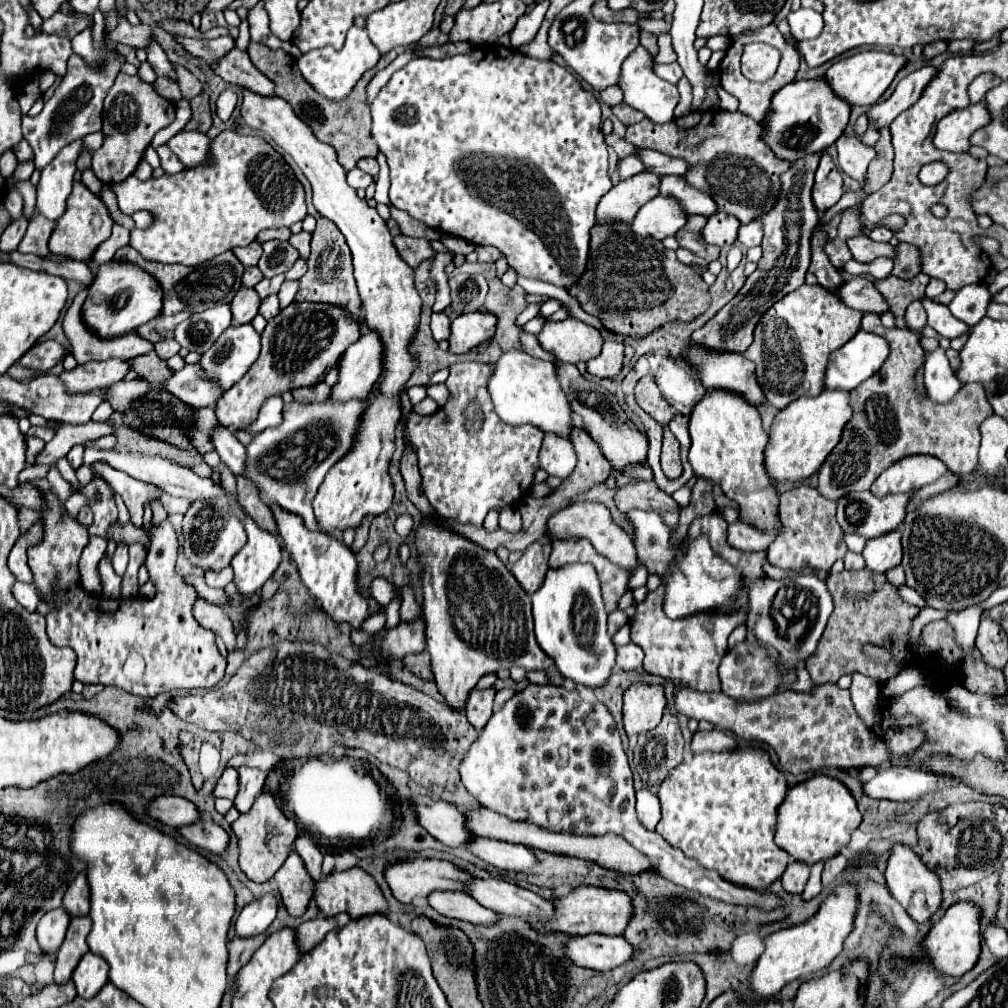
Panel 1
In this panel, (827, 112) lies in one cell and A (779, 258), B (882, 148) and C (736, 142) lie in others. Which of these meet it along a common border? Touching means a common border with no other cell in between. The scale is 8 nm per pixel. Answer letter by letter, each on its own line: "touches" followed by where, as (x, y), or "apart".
A: touches (805, 155)
B: apart
C: touches (771, 148)

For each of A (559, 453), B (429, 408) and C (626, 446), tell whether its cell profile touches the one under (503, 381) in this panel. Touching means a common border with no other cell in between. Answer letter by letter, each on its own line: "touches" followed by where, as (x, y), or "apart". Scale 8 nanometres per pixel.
A: touches (557, 436)
B: apart
C: touches (563, 389)

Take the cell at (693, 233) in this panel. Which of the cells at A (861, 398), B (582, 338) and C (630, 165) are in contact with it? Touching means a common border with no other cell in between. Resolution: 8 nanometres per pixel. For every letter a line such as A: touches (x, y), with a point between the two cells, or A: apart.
A: apart
B: apart
C: apart

